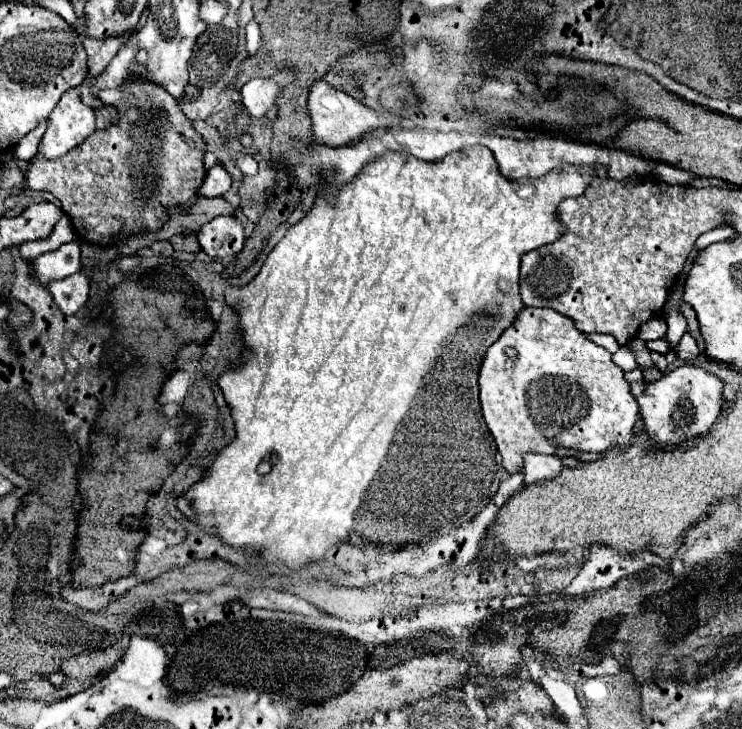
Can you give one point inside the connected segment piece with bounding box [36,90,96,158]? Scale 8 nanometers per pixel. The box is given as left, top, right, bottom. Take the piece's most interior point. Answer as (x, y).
(71, 121)

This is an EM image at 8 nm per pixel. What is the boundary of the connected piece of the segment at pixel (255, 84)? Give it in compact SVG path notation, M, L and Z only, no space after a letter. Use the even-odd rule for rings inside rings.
M274 74L272 78L254 78L242 86L242 104L256 118L264 116L276 102L276 96L286 86L282 74Z

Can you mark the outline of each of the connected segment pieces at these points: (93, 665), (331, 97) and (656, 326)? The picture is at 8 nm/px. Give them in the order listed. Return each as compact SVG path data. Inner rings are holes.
M124 636L120 642L116 642L114 646L106 648L106 650L94 650L94 652L84 652L84 654L72 656L62 662L62 672L68 678L72 672L72 678L76 678L76 680L108 674L122 660L122 652L128 648L128 644L130 644L130 636Z
M322 80L314 82L314 86L310 88L308 108L310 108L310 116L312 116L312 132L316 134L316 142L326 144L326 146L344 146L344 144L350 144L352 140L358 140L360 136L364 136L372 130L396 126L394 114L386 114L382 110L374 110L370 106L364 106L362 102L354 100L352 96L330 88Z
M652 318L652 320L644 322L636 332L636 336L640 340L656 340L656 338L664 338L664 334L666 334L664 318Z

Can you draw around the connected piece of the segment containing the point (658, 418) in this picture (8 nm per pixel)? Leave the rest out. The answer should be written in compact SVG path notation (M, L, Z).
M678 366L664 374L660 380L644 384L644 394L636 396L640 418L644 422L644 432L652 440L654 448L680 446L692 438L706 436L722 412L722 392L724 382L698 366Z

